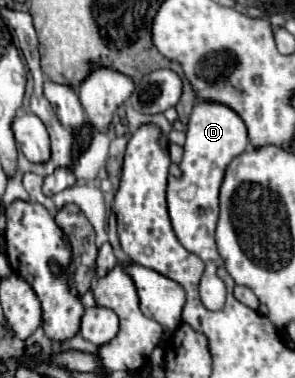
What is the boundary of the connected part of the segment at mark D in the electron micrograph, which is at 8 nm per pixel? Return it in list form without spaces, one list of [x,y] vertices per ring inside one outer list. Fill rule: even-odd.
[[[196,103],[188,127],[186,127],[186,143],[184,143],[184,157],[180,161],[180,177],[168,177],[168,215],[174,227],[178,241],[194,255],[198,255],[206,271],[200,280],[199,295],[206,309],[222,309],[226,301],[225,284],[216,275],[218,265],[222,259],[216,249],[214,229],[218,223],[218,191],[224,179],[224,171],[234,157],[248,149],[248,135],[246,125],[234,111],[222,107],[220,103]]]

